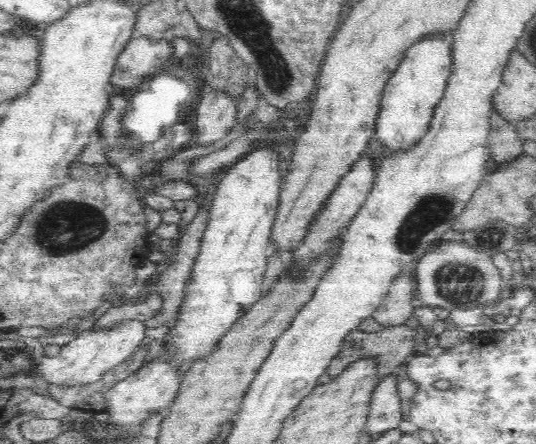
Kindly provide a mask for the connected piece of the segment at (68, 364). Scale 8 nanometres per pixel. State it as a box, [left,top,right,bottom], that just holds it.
[31,320,148,385]

